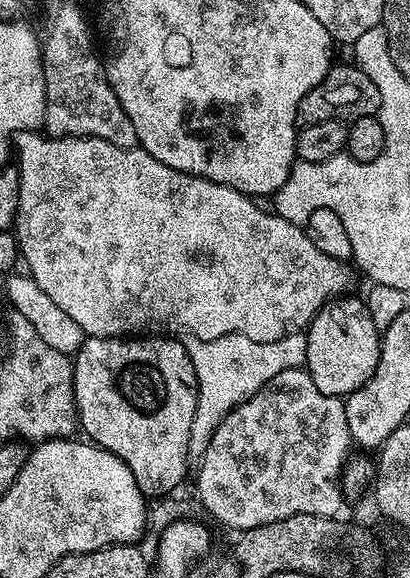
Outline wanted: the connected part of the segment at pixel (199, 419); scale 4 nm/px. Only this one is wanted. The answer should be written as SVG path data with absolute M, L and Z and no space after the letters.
M300 331L298 333L286 333L281 339L261 343L249 339L245 335L227 333L221 339L206 341L197 339L191 333L180 332L177 337L178 344L185 347L187 360L193 363L195 372L195 410L193 411L193 423L187 432L187 452L192 458L198 459L205 455L205 447L209 447L209 439L213 439L213 431L241 403L245 403L261 388L273 375L277 375L286 369L302 369L307 364L307 334Z

